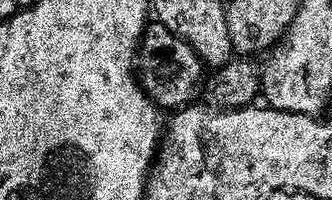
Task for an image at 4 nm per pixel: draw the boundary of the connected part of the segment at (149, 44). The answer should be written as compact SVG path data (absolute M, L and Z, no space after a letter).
M149 21L144 27L144 37L140 39L138 47L138 81L148 98L164 112L175 112L182 106L193 101L196 89L200 86L200 77L203 76L206 66L200 57L170 28L160 22Z

